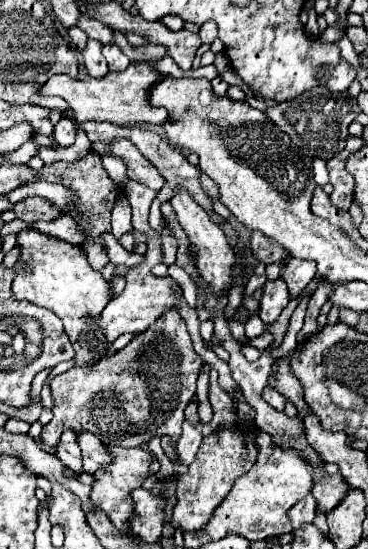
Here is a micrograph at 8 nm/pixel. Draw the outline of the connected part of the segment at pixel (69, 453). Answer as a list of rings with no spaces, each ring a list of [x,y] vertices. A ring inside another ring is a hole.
[[[65,429],[61,439],[59,439],[59,445],[53,451],[53,455],[57,455],[57,459],[61,459],[69,469],[79,473],[79,471],[83,471],[83,467],[81,467],[81,451],[79,451],[75,437],[77,435],[71,429]]]

